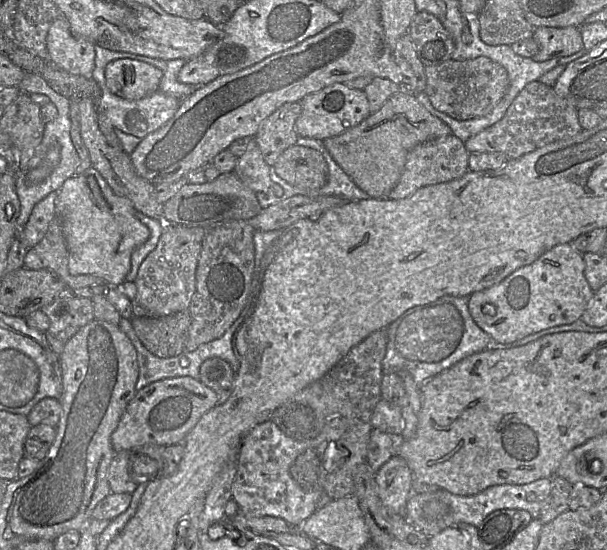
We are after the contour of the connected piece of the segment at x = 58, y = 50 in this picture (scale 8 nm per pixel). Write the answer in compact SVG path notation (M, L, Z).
M58 17L51 24L46 47L53 65L72 74L91 77L95 67L95 44L74 37L64 17Z

